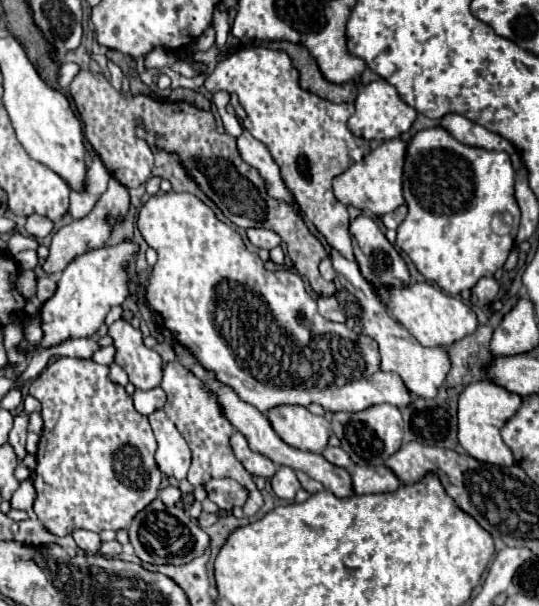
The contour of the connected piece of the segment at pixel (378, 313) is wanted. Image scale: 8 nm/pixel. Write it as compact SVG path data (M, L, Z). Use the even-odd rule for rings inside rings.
M331 249L329 259L333 263L333 269L337 271L337 279L341 281L341 285L349 293L353 293L357 297L357 301L359 301L363 333L379 343L379 355L381 355L381 365L379 367L381 367L381 371L397 373L403 379L403 383L405 383L405 387L407 387L407 391L411 395L423 397L423 399L433 399L437 395L437 389L441 387L447 371L449 371L449 357L447 357L445 349L423 347L401 323L397 323L389 315L387 307L373 295L369 283L365 283L365 279L361 279L357 263L345 259L337 249Z

